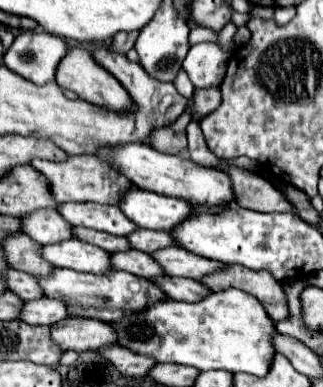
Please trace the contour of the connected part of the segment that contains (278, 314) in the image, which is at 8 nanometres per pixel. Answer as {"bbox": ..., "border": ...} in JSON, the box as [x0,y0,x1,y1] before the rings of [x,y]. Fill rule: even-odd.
{"bbox":[201,265,289,321],"border":[[[229,265],[229,269],[223,269],[221,273],[203,277],[201,283],[213,291],[225,291],[229,287],[241,289],[257,297],[275,321],[283,321],[289,317],[287,295],[283,291],[283,285],[269,271],[253,271],[245,269],[243,265]]]}

